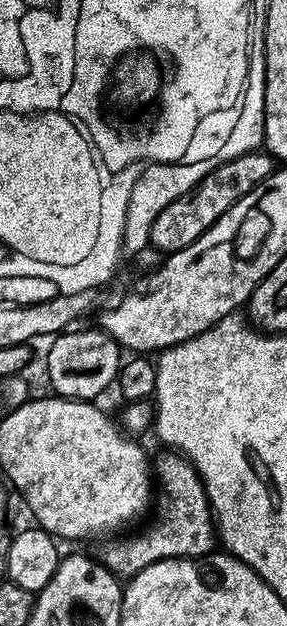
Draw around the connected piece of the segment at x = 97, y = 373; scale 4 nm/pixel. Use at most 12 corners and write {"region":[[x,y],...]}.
{"region":[[71,328],[47,350],[60,398],[95,400],[119,377],[121,347]]}

